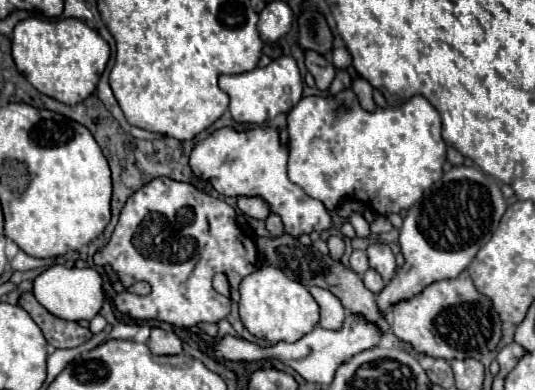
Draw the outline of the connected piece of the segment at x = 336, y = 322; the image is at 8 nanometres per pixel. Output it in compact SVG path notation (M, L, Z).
M311 287L309 291L321 309L319 325L327 327L327 329L339 329L345 319L345 309L339 303L339 299L335 295L331 295L331 291L321 289L321 287Z

